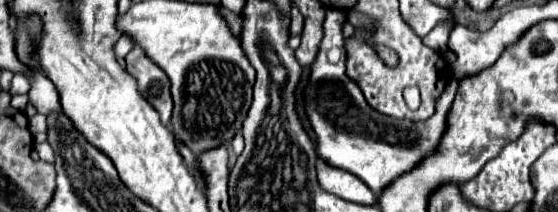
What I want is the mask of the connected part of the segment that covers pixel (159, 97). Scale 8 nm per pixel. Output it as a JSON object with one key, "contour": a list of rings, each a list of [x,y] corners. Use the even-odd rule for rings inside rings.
{"contour":[[[133,47],[127,53],[125,69],[129,75],[135,77],[137,85],[139,85],[139,93],[145,99],[147,99],[147,91],[149,91],[149,103],[161,115],[161,123],[167,125],[171,119],[171,109],[173,109],[167,75],[157,65],[153,65],[151,59],[147,59],[143,49],[137,49],[137,47]]]}

